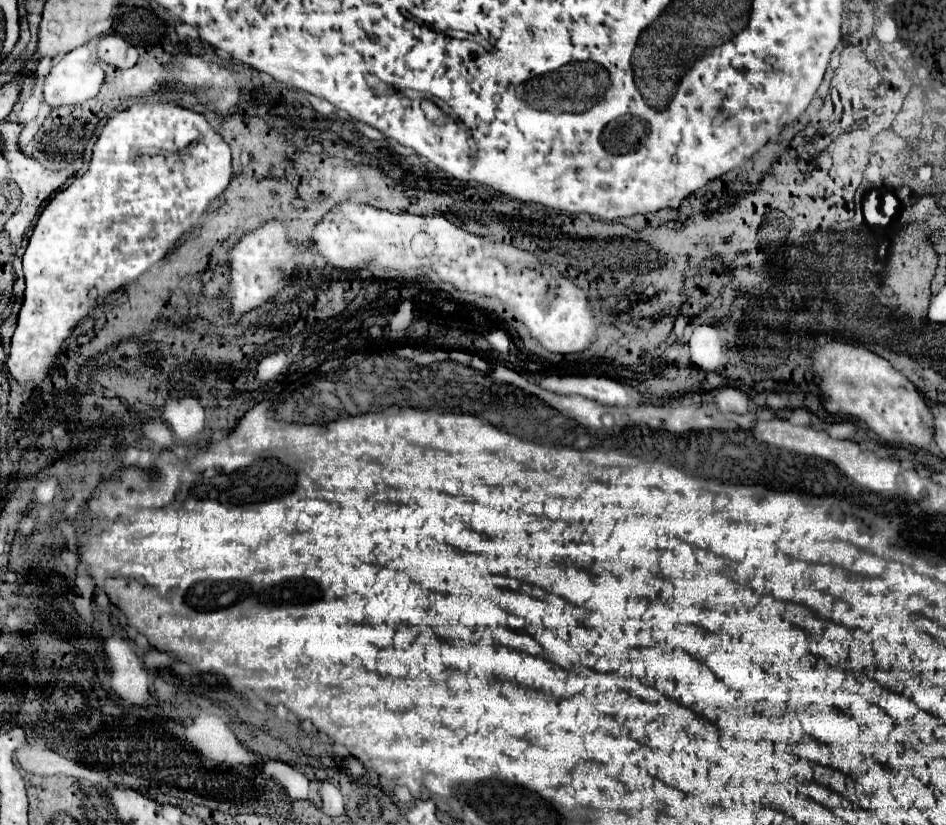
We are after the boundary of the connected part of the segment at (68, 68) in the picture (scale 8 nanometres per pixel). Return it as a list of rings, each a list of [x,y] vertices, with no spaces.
[[[81,46],[75,52],[65,54],[45,78],[45,102],[51,106],[81,104],[97,96],[105,72],[101,62],[95,60],[93,46]]]

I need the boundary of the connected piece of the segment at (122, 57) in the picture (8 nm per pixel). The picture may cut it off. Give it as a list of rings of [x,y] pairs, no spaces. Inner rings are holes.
[[[111,34],[111,36],[103,36],[97,48],[97,58],[101,62],[107,63],[119,69],[132,68],[138,60],[138,50],[133,48],[131,44],[127,44],[121,36]],[[127,50],[131,50],[131,56],[127,54]]]

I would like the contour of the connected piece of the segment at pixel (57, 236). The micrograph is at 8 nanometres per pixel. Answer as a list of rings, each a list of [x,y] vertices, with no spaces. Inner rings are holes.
[[[149,102],[149,104],[133,104],[127,110],[121,110],[119,114],[115,114],[113,118],[107,120],[103,132],[99,134],[95,148],[93,148],[93,158],[89,162],[89,170],[73,180],[73,184],[69,188],[65,188],[63,192],[59,192],[49,204],[47,208],[41,212],[39,222],[29,238],[28,246],[23,254],[23,272],[25,276],[25,292],[21,312],[19,312],[19,322],[15,328],[15,334],[11,338],[11,348],[9,348],[9,356],[7,356],[7,372],[13,380],[17,380],[19,384],[33,384],[39,386],[45,378],[49,378],[51,368],[57,364],[57,360],[63,356],[65,352],[65,342],[69,338],[73,338],[75,328],[79,326],[81,320],[85,320],[111,292],[117,292],[121,286],[135,282],[143,272],[147,272],[153,264],[161,262],[165,258],[165,254],[175,246],[175,242],[193,228],[193,224],[203,216],[203,212],[209,208],[211,200],[215,200],[217,196],[221,196],[225,192],[225,188],[231,182],[231,150],[227,146],[227,142],[221,138],[221,134],[217,134],[211,124],[205,120],[203,114],[197,114],[193,110],[181,108],[179,104],[173,102]]]

